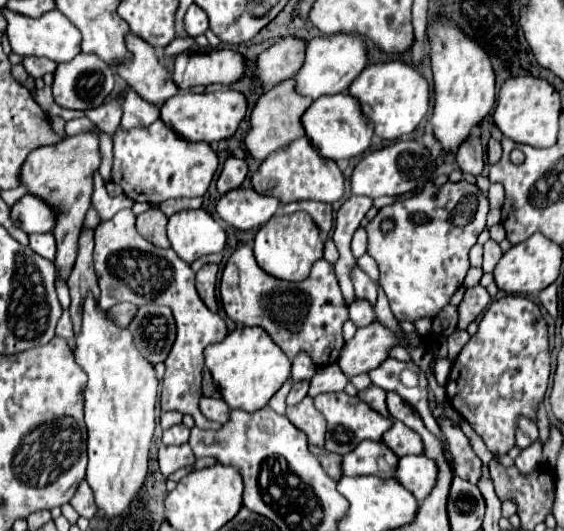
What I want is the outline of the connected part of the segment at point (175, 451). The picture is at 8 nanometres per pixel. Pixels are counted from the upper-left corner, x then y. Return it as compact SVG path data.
M185 443L185 445L161 445L159 447L159 467L161 467L161 473L165 477L175 473L177 469L193 465L193 461L195 461L195 457L193 457L189 443Z

